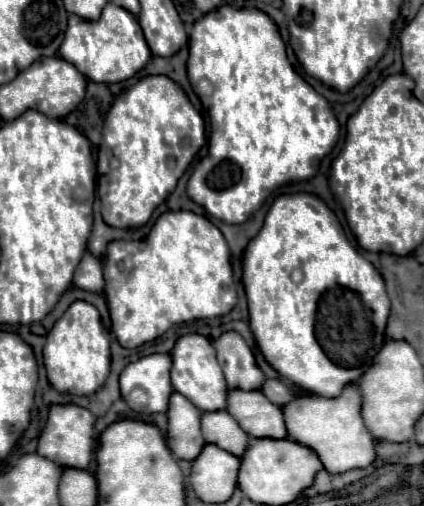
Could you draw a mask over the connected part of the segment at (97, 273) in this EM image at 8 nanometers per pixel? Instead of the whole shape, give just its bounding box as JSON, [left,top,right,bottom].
[73,252,105,292]

